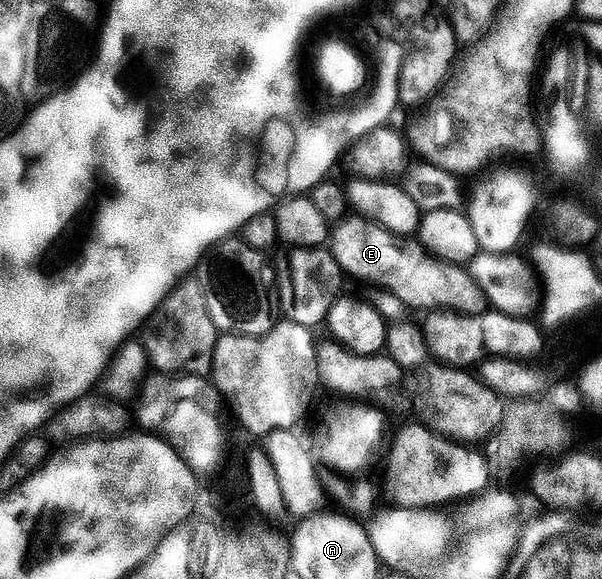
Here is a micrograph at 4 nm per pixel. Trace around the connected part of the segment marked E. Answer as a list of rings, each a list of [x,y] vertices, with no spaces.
[[[360,216],[346,217],[332,227],[327,246],[333,249],[333,258],[345,274],[370,282],[398,298],[405,306],[414,306],[422,312],[448,311],[462,315],[484,314],[487,299],[477,283],[464,269],[449,265],[434,257],[419,241],[401,237]]]

